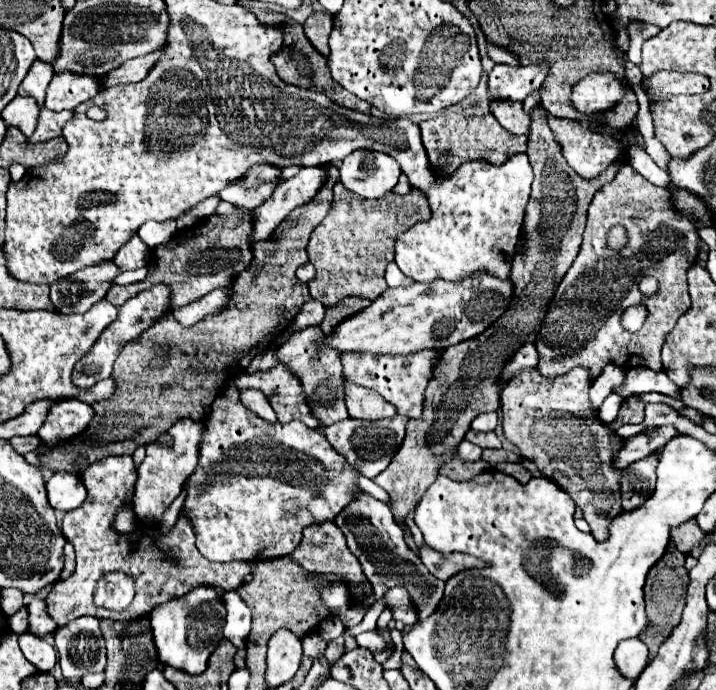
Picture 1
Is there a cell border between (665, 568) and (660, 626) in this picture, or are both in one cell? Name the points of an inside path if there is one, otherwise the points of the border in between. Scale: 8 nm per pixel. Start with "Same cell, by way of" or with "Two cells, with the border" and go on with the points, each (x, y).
Same cell, by way of (664, 597)

